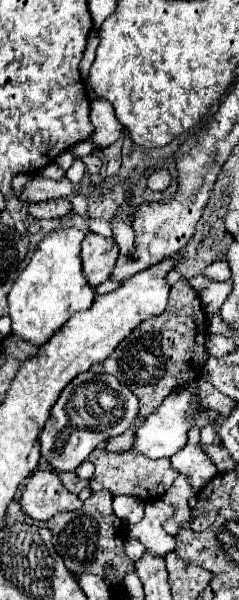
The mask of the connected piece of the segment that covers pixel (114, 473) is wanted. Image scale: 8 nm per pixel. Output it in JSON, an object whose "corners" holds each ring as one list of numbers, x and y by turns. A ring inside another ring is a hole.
{"corners":[[95,448,95,452,91,452,89,460,95,464,95,474,93,474,91,484,89,484,89,488,93,492,109,490,115,496,129,494,129,496,137,496,137,498,149,502,149,500,159,500,167,492,167,488,173,484,173,480,177,478,177,474,167,458,151,460,135,450,115,454,115,452,109,452,105,448]]}

